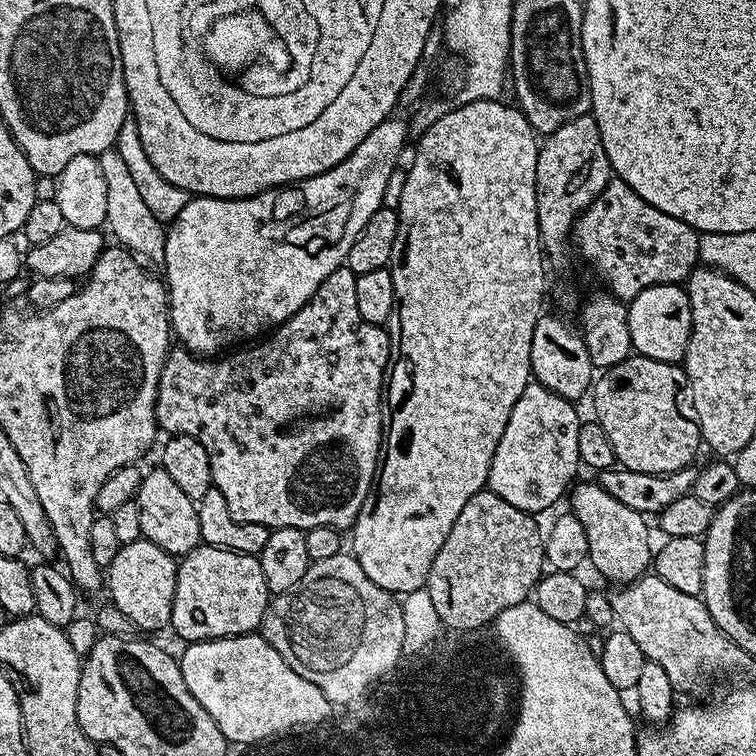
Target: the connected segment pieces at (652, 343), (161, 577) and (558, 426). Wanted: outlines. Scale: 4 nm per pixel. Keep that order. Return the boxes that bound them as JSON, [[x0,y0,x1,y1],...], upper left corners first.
[[627,284,692,364],[106,538,178,632],[486,382,582,514]]

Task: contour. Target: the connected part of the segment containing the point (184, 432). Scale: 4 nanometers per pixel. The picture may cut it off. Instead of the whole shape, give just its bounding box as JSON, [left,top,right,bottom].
[156,266,390,530]

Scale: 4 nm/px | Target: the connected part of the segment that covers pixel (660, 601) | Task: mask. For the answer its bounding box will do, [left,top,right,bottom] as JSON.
[608,574,754,693]

